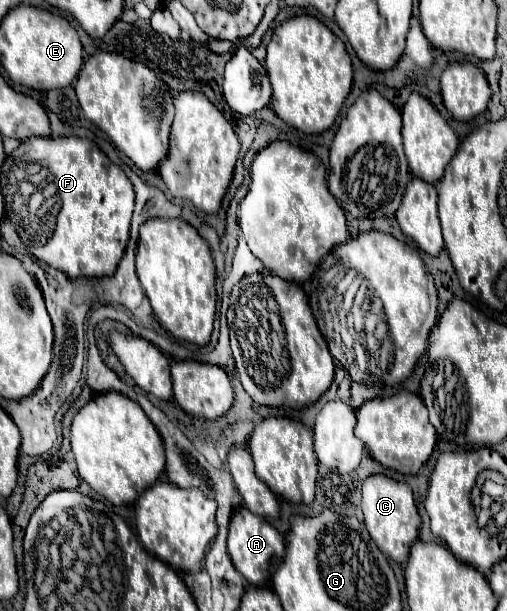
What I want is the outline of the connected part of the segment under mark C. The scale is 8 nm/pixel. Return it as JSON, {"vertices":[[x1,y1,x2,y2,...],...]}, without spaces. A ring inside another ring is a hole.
{"vertices":[[374,474,362,484,362,512,364,524,376,546,394,562,404,564,412,542,418,540,422,518,418,514,412,488,406,482,396,482,384,474]]}

